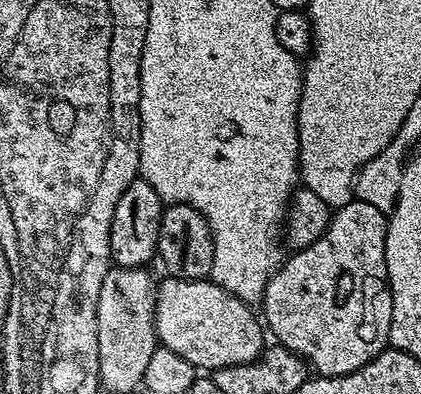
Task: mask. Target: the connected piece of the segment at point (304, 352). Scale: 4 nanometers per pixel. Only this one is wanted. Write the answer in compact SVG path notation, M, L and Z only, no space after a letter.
M353 200L346 205L339 207L331 215L331 222L328 230L314 244L310 244L304 249L297 249L292 255L293 258L283 263L280 269L273 274L272 279L266 284L264 289L264 297L262 299L262 307L264 306L264 314L262 310L262 318L266 323L267 329L270 331L277 343L285 346L287 350L292 350L305 359L313 371L317 375L325 378L341 378L343 374L354 372L358 368L362 368L370 360L374 360L389 345L388 337L390 336L390 320L392 319L392 289L388 283L388 273L386 272L386 232L388 231L388 219L378 208L374 208L374 204Z

